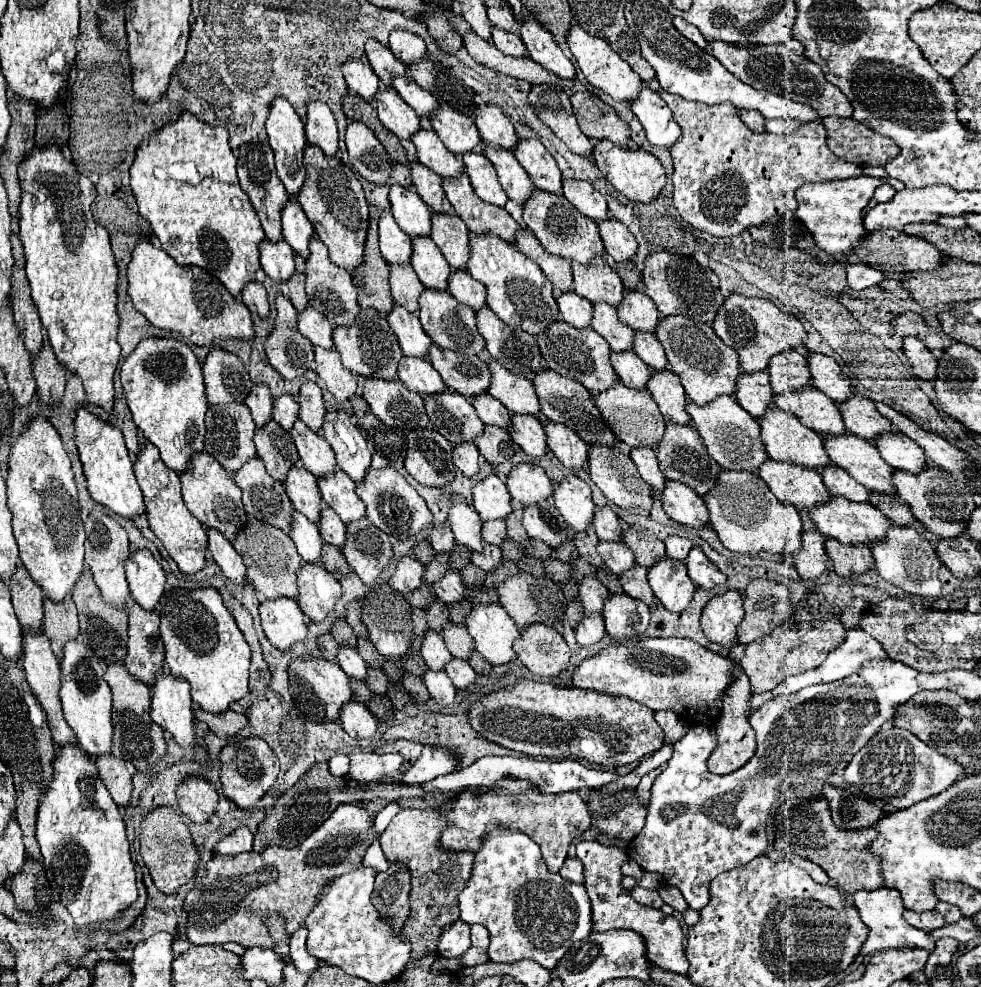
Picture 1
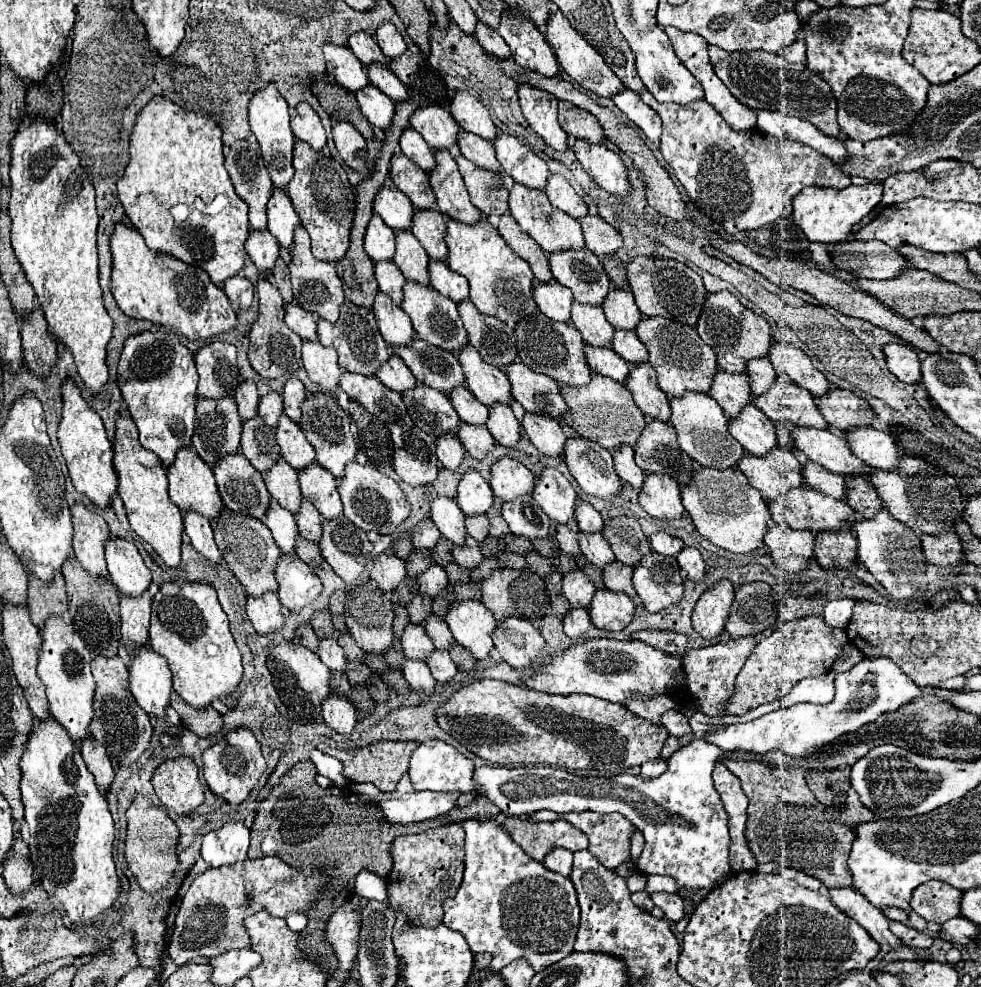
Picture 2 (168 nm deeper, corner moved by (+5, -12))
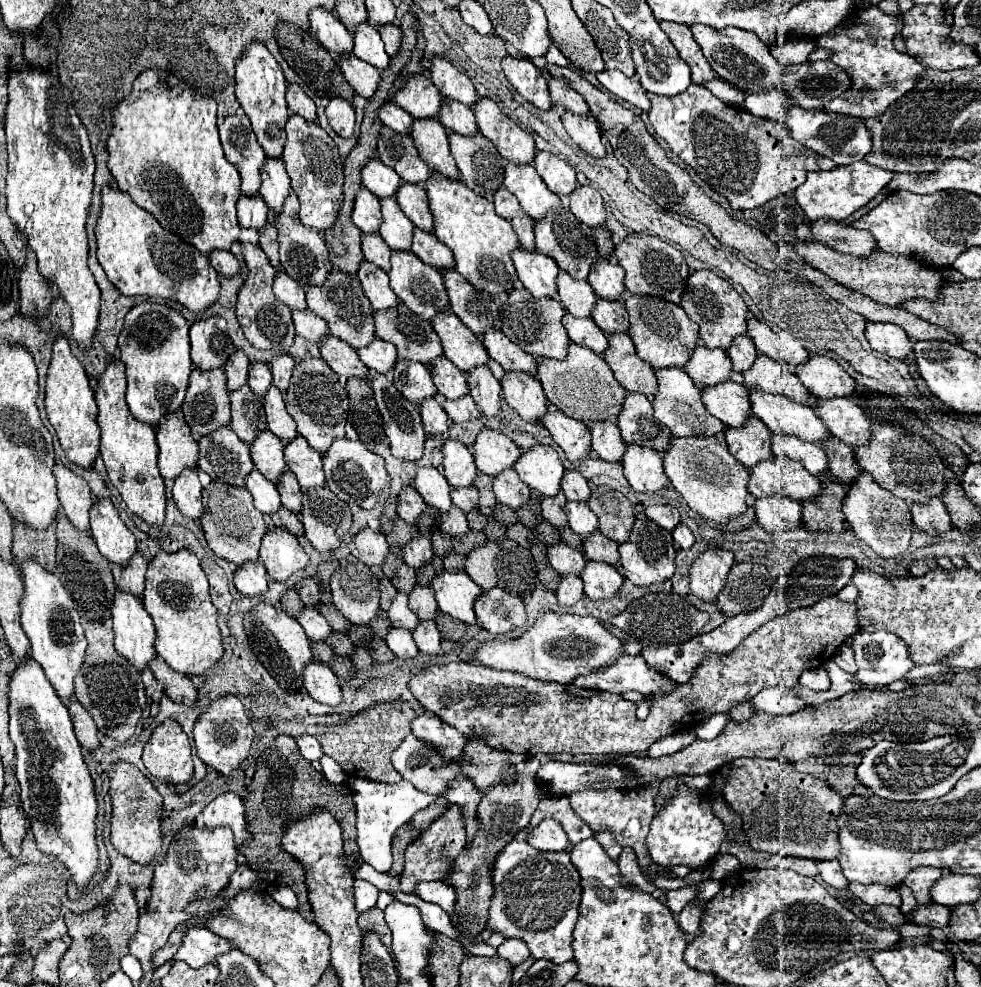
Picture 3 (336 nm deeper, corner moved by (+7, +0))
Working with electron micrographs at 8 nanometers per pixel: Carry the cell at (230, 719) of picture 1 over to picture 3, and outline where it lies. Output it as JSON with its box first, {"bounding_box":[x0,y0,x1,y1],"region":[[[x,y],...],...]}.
{"bounding_box":[151,656,199,706],"region":[[[157,656],[157,660],[153,660],[151,670],[153,670],[157,682],[165,688],[165,694],[173,702],[179,702],[179,704],[185,704],[185,706],[195,706],[197,704],[197,698],[199,698],[197,688],[193,686],[193,682],[187,676],[171,670],[165,664],[165,660],[161,660],[159,656]]]}

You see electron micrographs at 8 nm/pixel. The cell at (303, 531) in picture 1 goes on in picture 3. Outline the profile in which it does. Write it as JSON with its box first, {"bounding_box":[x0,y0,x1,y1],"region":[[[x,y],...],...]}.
{"bounding_box":[247,470,283,516],"region":[[[253,470],[247,476],[247,490],[251,492],[251,496],[255,500],[255,508],[267,516],[275,514],[283,506],[275,484],[269,482],[259,470]]]}

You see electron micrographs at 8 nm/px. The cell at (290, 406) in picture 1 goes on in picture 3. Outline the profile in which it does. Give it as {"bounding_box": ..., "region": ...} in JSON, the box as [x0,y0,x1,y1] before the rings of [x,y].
{"bounding_box":[247,362,273,396],"region":[[[259,362],[259,364],[253,364],[253,366],[249,368],[249,380],[247,380],[247,384],[249,384],[249,388],[253,390],[253,394],[265,396],[265,392],[267,392],[269,386],[273,384],[271,380],[273,380],[273,376],[271,376],[267,364],[261,364],[261,362]]]}

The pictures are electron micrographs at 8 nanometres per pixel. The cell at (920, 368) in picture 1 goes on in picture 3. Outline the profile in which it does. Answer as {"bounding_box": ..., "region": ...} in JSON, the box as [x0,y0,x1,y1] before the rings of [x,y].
{"bounding_box":[865,322,915,360],"region":[[[867,322],[865,336],[873,350],[883,352],[897,360],[907,360],[915,344],[899,326],[883,322]]]}

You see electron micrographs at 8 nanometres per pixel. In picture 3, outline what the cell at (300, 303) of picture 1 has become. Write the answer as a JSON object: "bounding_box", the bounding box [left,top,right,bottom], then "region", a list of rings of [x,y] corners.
{"bounding_box":[259,224,279,268],"region":[[[267,224],[263,232],[259,232],[259,246],[267,254],[269,262],[277,268],[279,266],[279,244],[277,244],[277,228]]]}

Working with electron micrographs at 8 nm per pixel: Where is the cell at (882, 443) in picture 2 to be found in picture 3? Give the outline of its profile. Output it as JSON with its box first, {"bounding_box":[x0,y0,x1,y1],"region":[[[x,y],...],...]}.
{"bounding_box":[819,398,871,446],"region":[[[851,398],[819,400],[819,418],[827,424],[829,432],[849,446],[863,446],[871,440],[871,420],[861,406]]]}

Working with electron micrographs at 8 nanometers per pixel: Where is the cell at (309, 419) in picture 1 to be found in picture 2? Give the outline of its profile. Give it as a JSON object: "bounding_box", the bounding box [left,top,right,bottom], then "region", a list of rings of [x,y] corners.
{"bounding_box":[283,376,305,422],"region":[[[291,376],[285,386],[283,386],[283,412],[293,420],[293,422],[299,422],[299,416],[301,416],[301,402],[305,398],[305,388],[303,388],[303,382],[295,376]]]}

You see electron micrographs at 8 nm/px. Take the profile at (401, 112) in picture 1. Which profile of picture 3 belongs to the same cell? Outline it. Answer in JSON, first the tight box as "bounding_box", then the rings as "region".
{"bounding_box":[339,56,381,98],"region":[[[341,56],[339,58],[339,66],[347,78],[347,82],[353,86],[353,90],[363,96],[363,98],[371,98],[381,82],[381,74],[377,68],[373,68],[371,64],[359,60],[357,56]]]}

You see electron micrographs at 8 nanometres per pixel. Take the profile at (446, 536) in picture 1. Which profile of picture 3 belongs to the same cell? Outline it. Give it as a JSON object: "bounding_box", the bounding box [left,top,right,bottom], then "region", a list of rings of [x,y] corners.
{"bounding_box":[397,486,427,524],"region":[[[411,486],[403,488],[403,492],[399,496],[399,506],[397,506],[399,518],[403,518],[409,524],[415,524],[417,518],[425,512],[425,508],[427,508],[427,504],[415,488],[411,488]]]}

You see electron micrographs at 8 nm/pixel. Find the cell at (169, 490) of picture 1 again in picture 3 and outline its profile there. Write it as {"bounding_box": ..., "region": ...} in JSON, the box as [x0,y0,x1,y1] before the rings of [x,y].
{"bounding_box":[95,360,167,528],"region":[[[109,360],[95,388],[95,398],[99,406],[97,422],[101,426],[101,458],[105,462],[109,480],[125,500],[127,508],[143,518],[151,528],[161,528],[165,522],[167,498],[165,482],[157,468],[159,448],[155,442],[155,430],[149,424],[141,424],[131,416],[125,402],[125,390],[127,380],[121,360]]]}

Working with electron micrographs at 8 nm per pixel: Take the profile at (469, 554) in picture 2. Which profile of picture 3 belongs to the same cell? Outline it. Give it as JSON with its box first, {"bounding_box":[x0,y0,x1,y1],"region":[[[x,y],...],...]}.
{"bounding_box":[441,506,469,538],"region":[[[453,506],[447,514],[441,514],[441,532],[445,532],[451,538],[461,538],[469,532],[467,516],[457,506]]]}

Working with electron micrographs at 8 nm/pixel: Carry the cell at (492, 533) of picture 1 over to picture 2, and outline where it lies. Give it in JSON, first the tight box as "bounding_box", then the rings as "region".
{"bounding_box":[465,514,489,542],"region":[[[477,514],[477,516],[465,516],[465,530],[467,534],[471,534],[477,542],[485,542],[487,538],[487,528],[489,528],[489,520],[485,514]]]}

